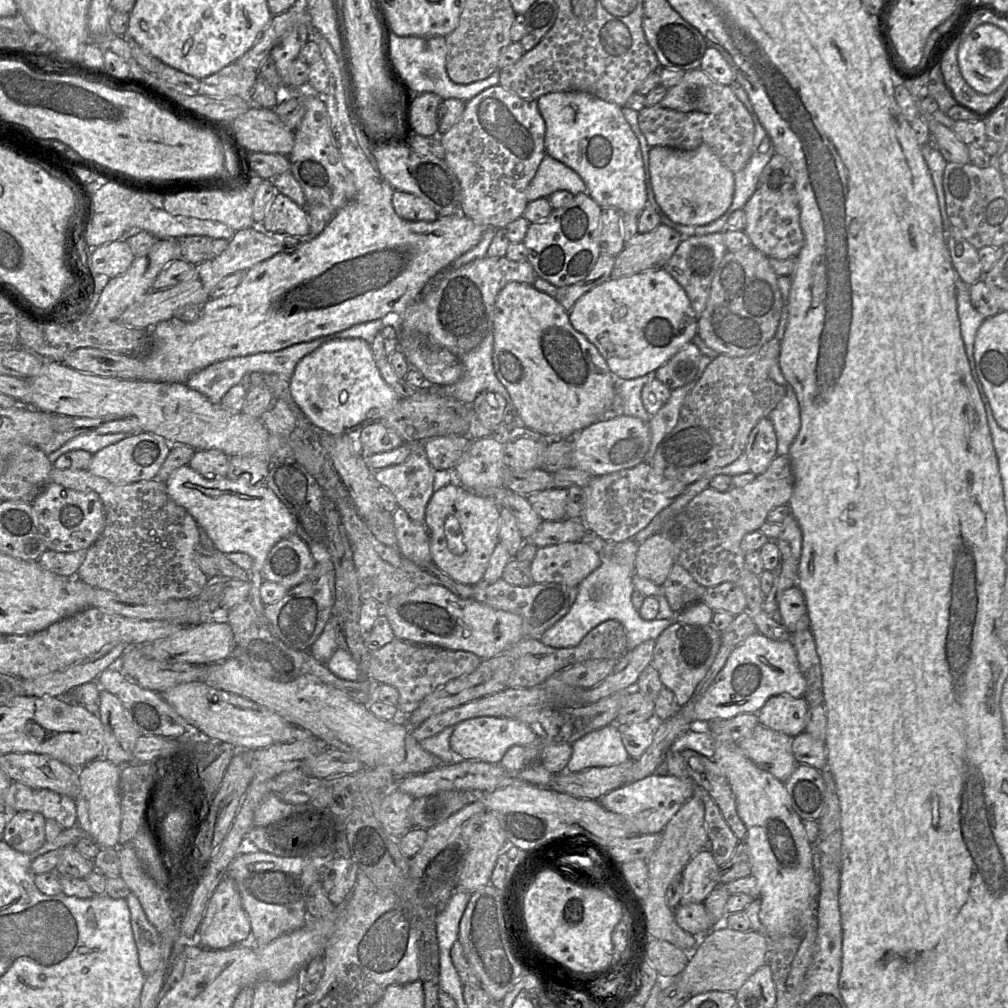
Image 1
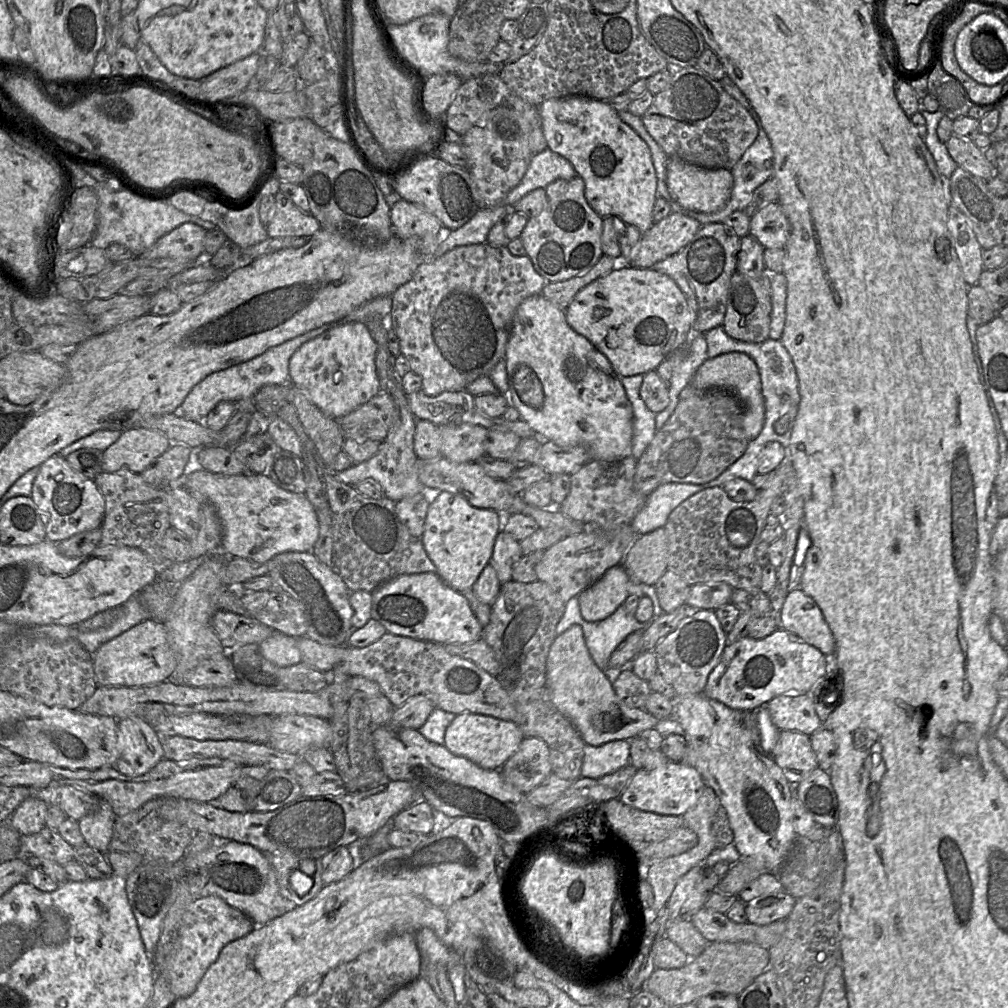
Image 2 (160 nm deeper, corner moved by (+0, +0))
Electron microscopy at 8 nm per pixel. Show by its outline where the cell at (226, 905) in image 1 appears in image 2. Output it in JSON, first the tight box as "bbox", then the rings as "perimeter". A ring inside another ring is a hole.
{"bbox":[162,895,255,999],"perimeter":[[[210,895],[194,900],[182,916],[172,938],[172,950],[162,965],[162,972],[167,976],[175,999],[190,996],[207,969],[217,960],[222,948],[246,936],[254,928],[255,924],[248,916],[217,896]]]}

